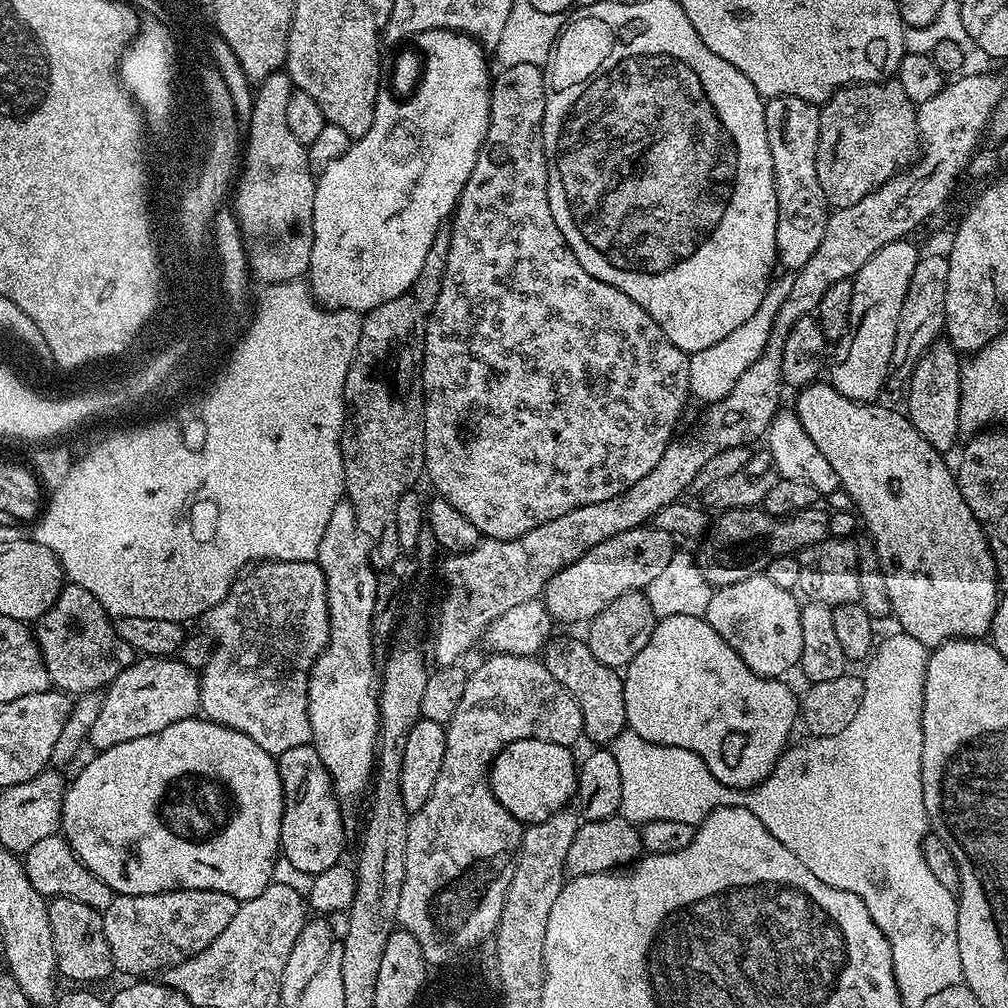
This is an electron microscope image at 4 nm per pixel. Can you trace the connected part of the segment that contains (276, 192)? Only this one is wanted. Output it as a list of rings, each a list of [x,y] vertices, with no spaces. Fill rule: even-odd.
[[[281,70],[270,74],[270,78],[259,81],[257,88],[260,89],[252,100],[252,113],[248,116],[248,134],[246,130],[246,143],[242,148],[244,169],[239,169],[240,181],[236,180],[234,184],[234,211],[244,244],[249,273],[255,279],[257,276],[261,285],[266,285],[299,280],[307,273],[312,249],[316,176],[308,165],[309,149],[302,142],[298,142],[298,138],[294,138],[294,133],[286,122],[286,106],[290,102],[290,94],[294,91],[292,79],[288,77],[287,71]]]

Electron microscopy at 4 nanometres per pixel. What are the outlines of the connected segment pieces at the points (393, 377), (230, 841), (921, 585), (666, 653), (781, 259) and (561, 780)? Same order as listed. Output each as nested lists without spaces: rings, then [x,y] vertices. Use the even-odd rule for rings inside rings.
[[[410,294],[390,298],[390,302],[382,302],[374,310],[370,310],[361,319],[360,337],[356,353],[352,359],[350,370],[346,374],[344,383],[344,403],[346,405],[346,419],[344,429],[340,435],[340,449],[342,450],[342,466],[344,467],[344,491],[346,498],[354,506],[354,518],[356,526],[361,530],[367,530],[366,535],[370,541],[368,553],[372,567],[377,570],[388,570],[393,567],[392,563],[402,555],[402,549],[398,542],[398,498],[402,494],[413,491],[415,482],[424,472],[424,383],[420,380],[420,370],[424,367],[424,325],[426,323],[426,312],[418,306],[418,302]]]
[[[193,718],[193,719],[190,719],[190,720],[179,720],[179,721],[178,721],[178,722],[174,722],[174,723],[173,723],[173,724],[171,724],[171,725],[170,725],[170,726],[166,726],[166,730],[162,730],[162,731],[161,731],[161,732],[159,732],[159,733],[158,733],[158,734],[150,734],[150,735],[149,735],[149,736],[147,736],[147,737],[146,737],[146,738],[134,738],[134,742],[122,742],[122,743],[121,743],[121,744],[119,744],[119,745],[118,745],[118,746],[110,746],[110,747],[109,747],[109,748],[106,748],[106,749],[103,749],[103,750],[100,750],[100,751],[97,751],[97,752],[96,752],[96,753],[95,753],[95,755],[96,755],[96,757],[94,757],[94,758],[93,758],[93,760],[92,760],[92,761],[90,761],[90,762],[89,762],[89,764],[88,764],[88,765],[86,765],[86,766],[85,766],[85,768],[84,768],[84,769],[82,769],[82,770],[81,770],[81,772],[80,772],[80,773],[78,773],[78,774],[77,774],[77,776],[76,776],[76,777],[74,777],[74,778],[73,778],[73,780],[70,780],[70,783],[69,783],[69,784],[68,784],[68,785],[67,785],[67,788],[66,788],[66,793],[65,793],[65,795],[64,795],[64,819],[63,819],[63,821],[62,821],[62,835],[63,835],[63,837],[64,837],[64,839],[65,839],[65,840],[67,840],[67,841],[68,841],[68,844],[69,844],[69,845],[71,845],[71,847],[72,847],[72,849],[73,849],[73,850],[74,850],[74,852],[75,852],[75,854],[76,854],[76,856],[77,856],[77,857],[78,857],[78,858],[79,858],[79,859],[80,859],[80,860],[81,860],[81,861],[82,861],[82,863],[83,863],[83,864],[84,864],[84,865],[85,865],[85,866],[86,866],[86,867],[88,867],[88,869],[90,869],[90,870],[91,870],[91,871],[92,871],[92,873],[94,873],[94,874],[95,874],[95,875],[96,875],[96,877],[97,877],[97,878],[98,878],[98,879],[99,879],[99,880],[100,880],[100,881],[102,881],[102,883],[103,883],[103,884],[105,884],[105,885],[106,885],[106,886],[110,886],[110,887],[111,887],[111,888],[112,888],[112,891],[113,891],[113,893],[116,893],[116,894],[119,894],[119,895],[122,895],[122,896],[141,896],[141,895],[142,895],[142,894],[162,894],[162,893],[163,893],[163,892],[177,892],[177,891],[178,891],[178,890],[182,890],[182,889],[183,889],[183,888],[185,888],[185,889],[186,889],[186,890],[210,890],[210,891],[211,891],[211,892],[221,892],[221,893],[222,893],[222,894],[230,894],[230,895],[231,895],[231,896],[232,896],[232,897],[233,897],[233,898],[235,898],[235,899],[236,899],[236,900],[237,900],[237,901],[238,901],[238,902],[243,902],[243,901],[246,901],[246,900],[249,900],[249,899],[250,899],[250,898],[258,898],[258,894],[262,894],[262,890],[266,890],[266,889],[267,889],[267,888],[268,888],[268,886],[269,886],[269,884],[271,884],[271,883],[273,883],[273,880],[274,880],[274,876],[272,876],[272,867],[274,867],[274,866],[275,866],[275,864],[276,864],[276,856],[277,856],[277,860],[278,860],[278,853],[279,853],[279,852],[280,852],[280,827],[281,827],[281,826],[282,826],[282,814],[283,814],[283,813],[284,813],[284,791],[283,791],[283,790],[282,790],[282,782],[281,782],[281,781],[280,781],[280,765],[279,765],[279,763],[278,763],[278,760],[277,760],[277,757],[274,757],[274,756],[271,756],[271,754],[270,754],[270,753],[268,753],[268,752],[267,752],[267,751],[266,751],[266,750],[262,750],[262,746],[258,746],[258,742],[254,742],[254,738],[246,738],[246,734],[242,734],[242,733],[241,733],[241,732],[239,732],[239,731],[238,731],[238,730],[234,730],[234,729],[233,729],[233,728],[227,728],[227,727],[226,727],[226,726],[222,726],[222,725],[221,725],[221,724],[216,724],[216,723],[214,723],[214,721],[213,721],[213,720],[209,720],[209,719],[207,719],[207,718]]]
[[[813,382],[799,389],[794,405],[796,417],[806,428],[806,434],[810,434],[810,439],[814,441],[814,446],[822,450],[822,458],[834,466],[834,474],[838,474],[840,488],[844,489],[855,504],[855,511],[859,519],[866,527],[867,535],[872,537],[872,544],[876,547],[878,562],[886,578],[886,594],[890,594],[892,603],[892,616],[897,620],[899,631],[910,634],[910,638],[918,638],[924,647],[931,650],[938,645],[946,643],[947,640],[978,640],[987,637],[992,631],[994,614],[996,613],[996,603],[1000,601],[1000,586],[996,578],[996,563],[992,557],[992,551],[988,548],[988,539],[970,506],[966,506],[966,498],[962,498],[962,490],[958,483],[958,476],[955,471],[948,469],[948,464],[944,461],[945,457],[914,426],[908,421],[907,415],[903,411],[895,412],[892,408],[887,408],[881,402],[869,402],[863,404],[857,400],[846,398],[834,390],[834,386],[827,382]]]
[[[674,614],[657,619],[650,642],[638,650],[628,667],[623,669],[624,701],[626,702],[627,731],[662,746],[690,750],[706,762],[710,774],[727,788],[747,790],[764,783],[774,770],[784,749],[793,739],[792,727],[798,724],[801,701],[780,678],[754,674],[742,658],[710,626],[703,616]]]
[[[773,96],[765,103],[764,117],[770,158],[774,158],[774,182],[778,194],[776,258],[781,269],[798,270],[806,266],[814,250],[818,250],[818,242],[822,242],[830,215],[822,186],[818,186],[816,169],[820,108],[802,98]]]
[[[519,740],[510,742],[496,756],[488,773],[488,785],[494,798],[521,824],[546,822],[546,818],[565,811],[573,803],[578,760],[568,748],[571,747],[567,743],[555,740]]]

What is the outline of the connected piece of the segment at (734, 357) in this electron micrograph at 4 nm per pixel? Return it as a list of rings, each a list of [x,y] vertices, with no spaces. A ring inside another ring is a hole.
[[[780,275],[769,280],[766,294],[762,294],[762,302],[758,302],[758,310],[754,310],[754,314],[750,314],[750,318],[746,318],[746,322],[742,322],[742,326],[738,326],[738,330],[726,334],[726,338],[722,338],[722,342],[714,342],[714,346],[706,346],[706,350],[698,350],[689,355],[690,382],[688,391],[693,397],[719,398],[730,394],[730,390],[734,388],[734,382],[738,382],[738,378],[746,372],[747,367],[760,357],[770,338],[770,330],[774,326],[778,306],[782,306],[782,302],[786,302],[786,298],[790,294],[792,276]]]

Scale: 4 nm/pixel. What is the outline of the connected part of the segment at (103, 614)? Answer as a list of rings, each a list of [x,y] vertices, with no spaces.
[[[71,582],[65,583],[61,588],[50,610],[46,610],[46,614],[34,621],[34,635],[46,662],[46,670],[52,679],[52,688],[69,694],[100,692],[107,689],[108,685],[118,678],[118,674],[122,674],[122,670],[132,665],[134,659],[131,646],[116,633],[113,617],[100,605],[98,598],[90,594],[90,590]]]

